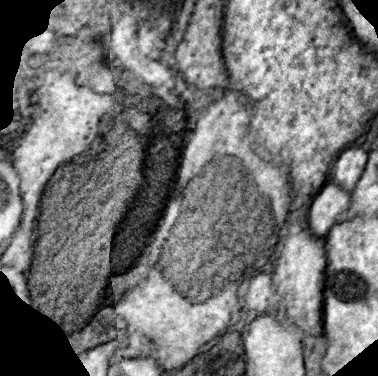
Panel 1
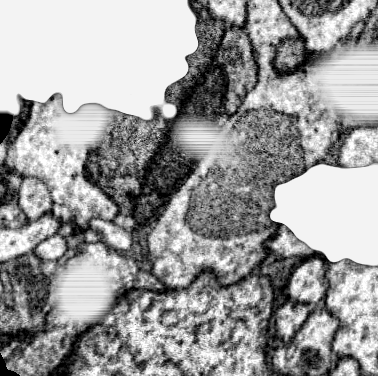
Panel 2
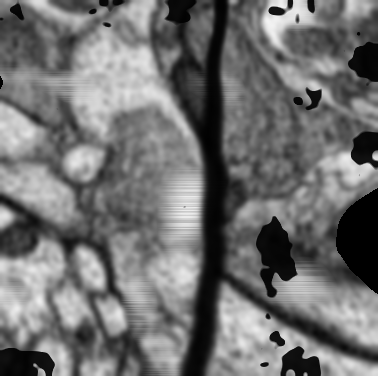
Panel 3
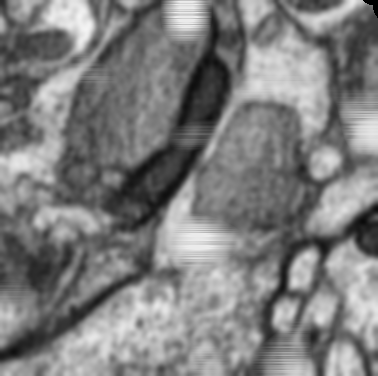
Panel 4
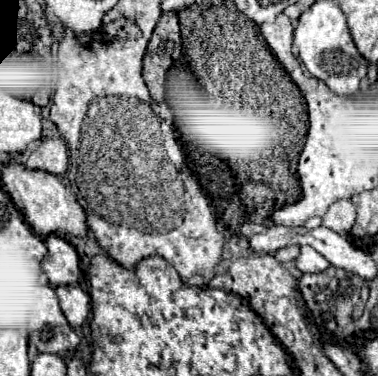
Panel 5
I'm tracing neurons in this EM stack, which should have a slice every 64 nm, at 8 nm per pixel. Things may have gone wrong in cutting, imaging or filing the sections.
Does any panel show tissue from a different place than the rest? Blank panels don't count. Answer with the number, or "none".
none

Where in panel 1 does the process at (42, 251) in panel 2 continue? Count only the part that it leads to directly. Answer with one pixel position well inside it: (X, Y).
(151, 44)

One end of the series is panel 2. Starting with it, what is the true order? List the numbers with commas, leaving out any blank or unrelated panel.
2, 5, 1, 4, 3

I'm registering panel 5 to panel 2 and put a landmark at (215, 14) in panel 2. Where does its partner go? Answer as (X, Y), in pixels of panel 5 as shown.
(185, 12)

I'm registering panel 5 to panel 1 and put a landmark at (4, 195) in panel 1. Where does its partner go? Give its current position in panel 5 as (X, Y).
(330, 67)

